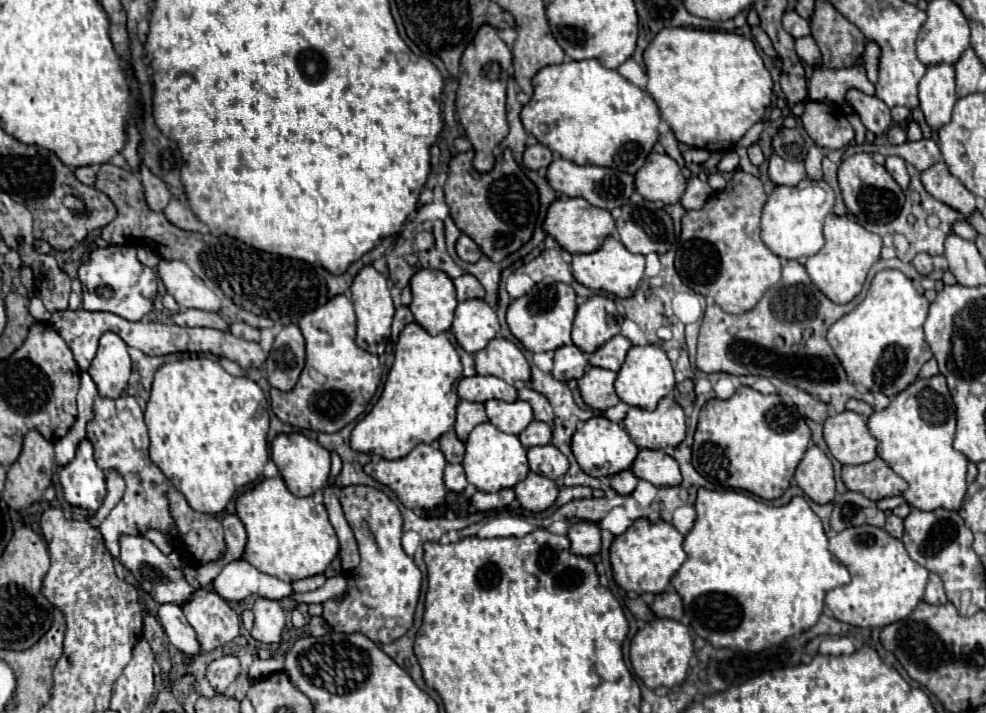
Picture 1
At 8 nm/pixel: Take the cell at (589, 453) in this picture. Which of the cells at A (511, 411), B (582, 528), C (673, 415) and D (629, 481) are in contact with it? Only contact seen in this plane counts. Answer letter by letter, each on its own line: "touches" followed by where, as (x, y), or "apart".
A: apart
B: apart
C: touches (630, 436)
D: touches (621, 471)

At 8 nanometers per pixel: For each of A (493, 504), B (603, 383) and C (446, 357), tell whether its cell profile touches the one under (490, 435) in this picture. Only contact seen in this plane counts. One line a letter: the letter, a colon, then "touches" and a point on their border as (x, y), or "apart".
A: touches (496, 490)
B: apart
C: apart

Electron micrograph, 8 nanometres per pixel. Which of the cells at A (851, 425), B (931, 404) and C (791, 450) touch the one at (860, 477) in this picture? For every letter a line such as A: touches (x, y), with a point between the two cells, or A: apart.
A: touches (861, 463)
B: touches (895, 472)
C: apart

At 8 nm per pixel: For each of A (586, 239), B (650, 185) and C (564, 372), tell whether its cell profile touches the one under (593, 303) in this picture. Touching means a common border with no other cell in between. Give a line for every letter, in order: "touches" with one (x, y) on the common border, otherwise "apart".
A: apart
B: apart
C: touches (579, 349)

